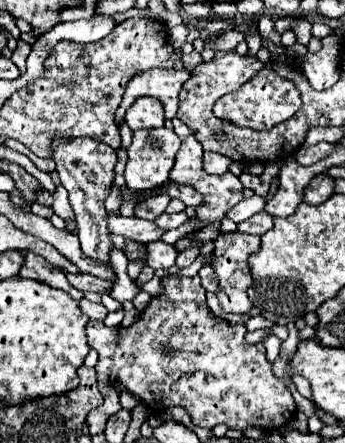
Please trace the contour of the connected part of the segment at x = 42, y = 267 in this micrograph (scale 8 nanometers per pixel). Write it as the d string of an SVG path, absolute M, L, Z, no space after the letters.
M23 252L25 254L25 266L21 268L21 278L31 278L31 280L39 280L39 282L45 282L45 284L49 284L49 286L55 286L55 288L61 288L61 290L65 290L67 294L71 294L75 300L81 300L83 298L83 292L79 292L79 290L75 290L71 284L69 284L69 280L67 280L67 276L65 276L65 272L63 270L59 270L57 266L53 266L53 264L49 264L45 258L41 258L41 256L37 256L37 254L33 254L33 252Z

